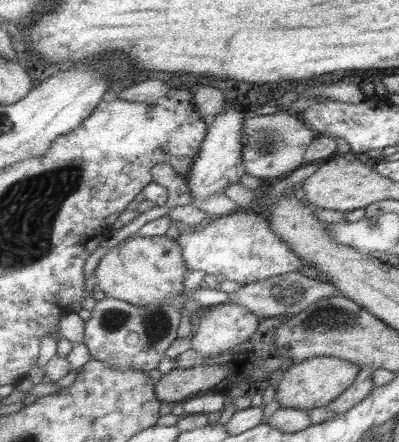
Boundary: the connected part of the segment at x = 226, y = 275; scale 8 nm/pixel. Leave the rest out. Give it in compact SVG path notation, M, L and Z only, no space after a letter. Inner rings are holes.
M239 209L233 214L213 218L201 230L188 230L175 240L181 248L181 260L187 271L203 271L235 283L253 283L276 275L293 273L303 264L292 250L268 229L259 211Z

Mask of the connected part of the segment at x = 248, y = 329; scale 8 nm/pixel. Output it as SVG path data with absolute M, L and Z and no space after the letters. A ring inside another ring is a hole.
M221 303L206 309L206 313L199 317L197 330L191 330L191 341L189 350L198 354L198 361L212 356L217 356L221 352L234 350L241 342L248 340L257 331L260 317L250 313L244 306L233 303Z

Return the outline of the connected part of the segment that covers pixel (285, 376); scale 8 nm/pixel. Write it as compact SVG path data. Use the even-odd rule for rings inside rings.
M329 356L307 358L299 363L294 363L282 374L281 381L277 384L274 399L281 407L295 407L297 409L311 409L325 407L328 402L339 396L355 378L361 366L348 360Z

